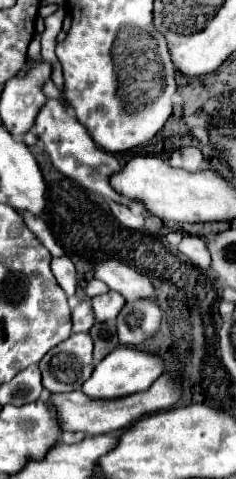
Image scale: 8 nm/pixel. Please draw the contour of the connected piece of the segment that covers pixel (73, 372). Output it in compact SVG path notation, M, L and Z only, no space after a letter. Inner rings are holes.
M73 333L69 339L47 351L39 363L43 387L49 393L81 389L93 367L93 339L89 333Z

